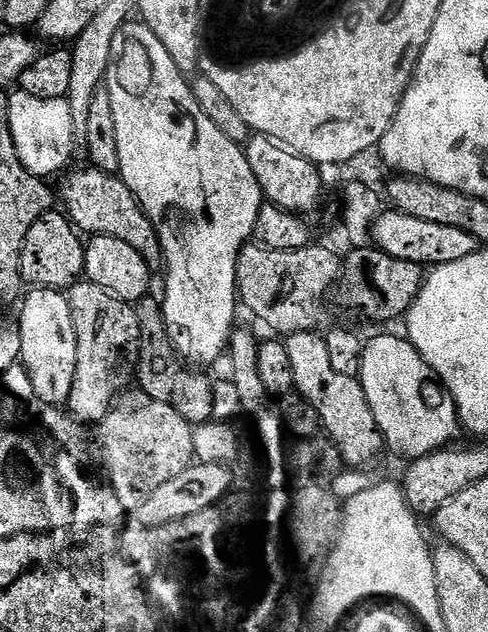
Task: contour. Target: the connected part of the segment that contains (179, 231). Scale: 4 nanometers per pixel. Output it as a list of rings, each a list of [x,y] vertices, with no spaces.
[[[126,23],[121,26],[121,29],[115,35],[115,39],[111,43],[111,61],[109,62],[109,70],[105,72],[105,80],[103,82],[104,92],[109,94],[109,102],[111,103],[111,115],[115,119],[115,143],[119,147],[119,176],[121,182],[124,183],[125,186],[130,189],[133,193],[133,198],[136,199],[137,204],[141,210],[145,212],[146,217],[149,218],[149,221],[153,224],[153,229],[157,233],[157,238],[159,239],[159,243],[161,244],[161,255],[163,258],[163,265],[166,265],[169,268],[169,274],[165,277],[165,297],[163,296],[163,312],[165,315],[165,323],[166,326],[174,334],[177,333],[181,336],[181,345],[179,341],[179,349],[182,354],[190,362],[196,363],[198,366],[201,365],[209,365],[212,361],[222,360],[223,354],[227,349],[227,342],[231,336],[231,330],[234,328],[235,322],[233,322],[233,316],[236,315],[237,309],[239,310],[239,294],[237,292],[237,257],[240,255],[242,249],[245,248],[247,242],[250,240],[250,236],[254,234],[254,228],[257,223],[257,216],[259,215],[259,211],[261,210],[263,204],[263,194],[261,192],[261,188],[257,185],[257,180],[255,179],[255,175],[251,171],[251,167],[247,163],[247,159],[245,158],[245,149],[242,146],[237,146],[235,142],[232,141],[231,138],[228,137],[227,134],[224,133],[223,130],[220,129],[219,126],[216,125],[215,122],[212,121],[211,118],[208,117],[207,114],[204,113],[203,110],[197,109],[197,101],[193,98],[193,93],[189,90],[189,85],[187,82],[186,74],[183,74],[179,71],[177,67],[175,67],[175,59],[171,59],[171,55],[167,55],[167,47],[163,47],[163,43],[159,43],[159,39],[151,32],[147,26],[143,23],[136,23],[137,25],[133,25],[134,23]]]

